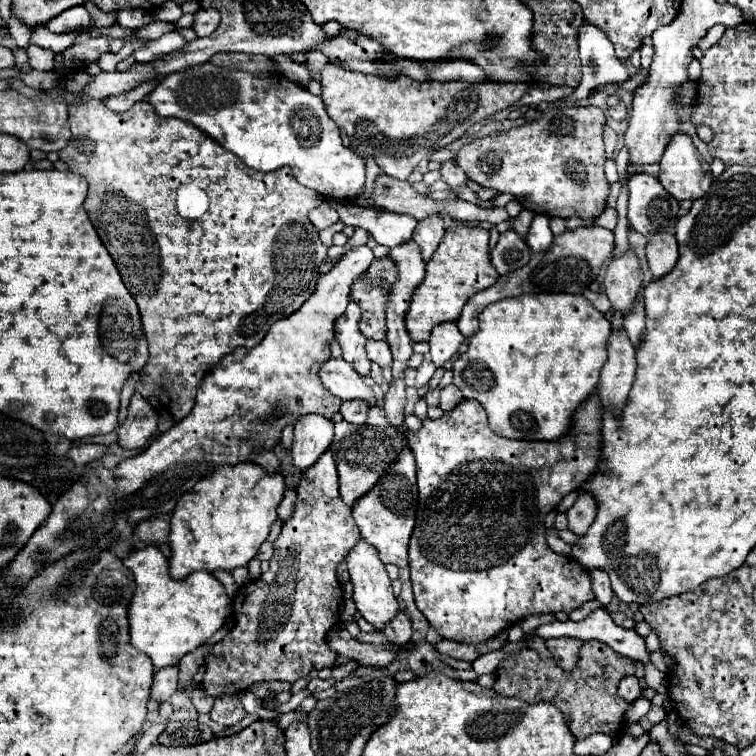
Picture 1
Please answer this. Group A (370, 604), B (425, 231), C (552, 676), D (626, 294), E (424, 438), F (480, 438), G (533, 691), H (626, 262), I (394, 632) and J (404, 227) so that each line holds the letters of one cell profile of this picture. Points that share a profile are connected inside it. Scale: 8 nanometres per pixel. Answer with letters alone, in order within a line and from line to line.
A
B
C G
D H
E F
I
J

